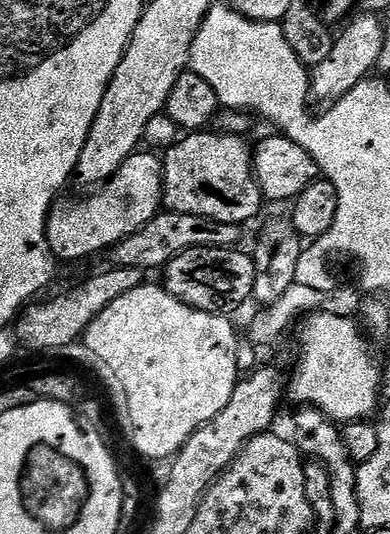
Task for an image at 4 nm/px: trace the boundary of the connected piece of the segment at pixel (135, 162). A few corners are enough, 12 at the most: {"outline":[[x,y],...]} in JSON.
{"outline":[[141,149],[86,199],[58,198],[53,258],[108,252],[162,210],[162,156]]}

